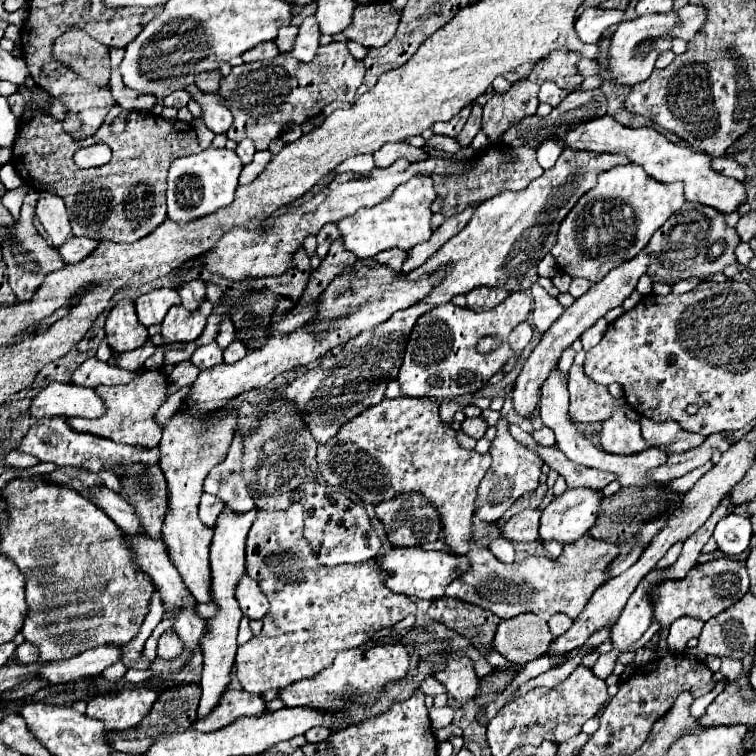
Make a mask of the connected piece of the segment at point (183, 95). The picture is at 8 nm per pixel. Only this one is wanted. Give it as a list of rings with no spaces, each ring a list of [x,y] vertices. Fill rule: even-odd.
[[[178,90],[166,97],[163,101],[163,105],[180,109],[181,107],[187,106],[190,99],[191,96],[187,91]]]

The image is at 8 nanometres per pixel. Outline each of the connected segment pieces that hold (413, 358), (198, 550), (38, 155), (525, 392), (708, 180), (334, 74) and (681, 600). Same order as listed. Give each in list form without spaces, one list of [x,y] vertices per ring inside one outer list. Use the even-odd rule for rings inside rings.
[[[518,291],[512,293],[506,303],[500,303],[500,307],[494,307],[492,311],[472,311],[462,309],[452,303],[440,305],[428,315],[422,315],[410,335],[404,363],[400,367],[398,383],[406,397],[458,397],[458,395],[474,395],[480,391],[492,375],[496,375],[504,363],[510,359],[512,349],[508,345],[508,335],[512,329],[528,321],[528,315],[532,311],[532,299],[530,295]],[[482,337],[496,337],[500,339],[500,347],[492,353],[478,353],[476,345]]]
[[[180,411],[172,415],[168,427],[160,441],[160,469],[168,483],[168,511],[162,527],[162,537],[170,549],[170,561],[182,575],[186,587],[198,603],[210,603],[210,561],[208,551],[214,531],[198,519],[198,503],[204,493],[204,479],[212,467],[216,467],[228,453],[232,443],[234,427],[238,421],[238,411],[218,417],[214,421],[202,423],[202,419],[192,419]]]
[[[44,91],[32,93],[36,115],[20,127],[12,147],[14,167],[24,183],[34,191],[50,191],[66,203],[72,233],[96,241],[110,239],[114,243],[134,243],[150,235],[166,219],[166,175],[174,159],[200,153],[196,131],[190,123],[168,121],[154,113],[126,113],[126,129],[112,133],[110,123],[122,113],[120,105],[112,107],[106,123],[88,139],[74,141],[54,117],[48,115]],[[106,143],[112,149],[108,165],[94,169],[78,169],[72,161],[80,147]]]
[[[642,251],[636,259],[624,263],[624,267],[616,267],[616,271],[610,271],[600,283],[594,283],[582,297],[578,297],[574,301],[572,307],[568,307],[560,315],[560,319],[556,319],[556,323],[544,333],[544,337],[540,339],[540,343],[536,345],[536,349],[530,353],[530,357],[526,359],[526,363],[524,363],[520,375],[518,375],[518,379],[516,379],[516,387],[512,391],[512,401],[514,401],[514,409],[516,409],[518,415],[530,417],[530,413],[538,405],[540,387],[548,379],[550,371],[558,365],[562,351],[568,349],[576,339],[580,339],[582,333],[586,329],[590,329],[600,317],[604,317],[610,309],[620,307],[624,303],[624,299],[628,299],[630,293],[636,289],[636,283],[646,273],[646,269],[648,269],[648,255],[646,255],[646,251]]]
[[[604,115],[586,123],[580,123],[576,129],[568,131],[566,137],[562,139],[564,147],[570,149],[584,149],[584,151],[596,151],[596,153],[620,153],[626,155],[632,163],[642,165],[648,175],[662,183],[672,183],[672,181],[682,181],[684,183],[684,195],[686,201],[702,203],[708,207],[714,207],[720,213],[732,213],[738,211],[740,205],[748,201],[744,183],[732,177],[726,177],[718,171],[712,169],[712,157],[702,153],[702,151],[692,151],[686,145],[676,145],[668,141],[662,133],[650,129],[650,127],[640,127],[640,129],[630,129],[614,121],[614,117]]]
[[[330,43],[320,47],[310,63],[290,57],[290,53],[280,53],[272,61],[254,61],[234,67],[228,77],[220,79],[218,87],[218,95],[234,115],[234,123],[226,135],[236,143],[250,137],[258,151],[268,149],[270,143],[278,139],[288,127],[314,119],[328,103],[352,103],[358,87],[364,81],[364,73],[364,63],[350,55],[346,43]]]
[[[714,559],[702,565],[696,565],[686,579],[682,581],[664,581],[652,593],[652,607],[654,607],[654,621],[662,627],[668,627],[680,617],[698,617],[708,621],[710,617],[726,611],[736,601],[740,601],[750,587],[750,577],[746,571],[744,561],[732,559]]]

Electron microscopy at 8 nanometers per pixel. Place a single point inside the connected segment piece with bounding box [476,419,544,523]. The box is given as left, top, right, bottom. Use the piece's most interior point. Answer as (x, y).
(515, 470)

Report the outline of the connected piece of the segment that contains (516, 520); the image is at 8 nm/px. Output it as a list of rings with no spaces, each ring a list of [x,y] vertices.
[[[526,509],[518,515],[514,515],[500,531],[500,535],[504,535],[510,541],[538,541],[540,533],[540,509]]]

